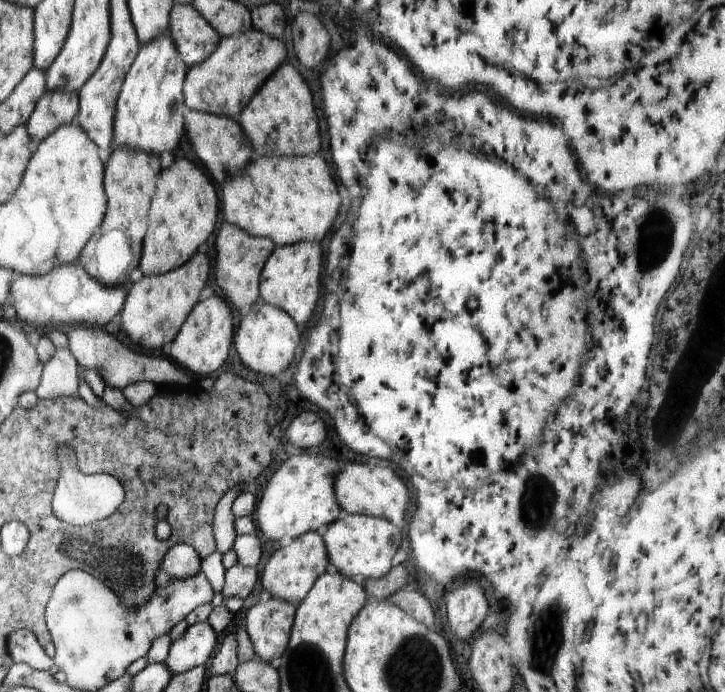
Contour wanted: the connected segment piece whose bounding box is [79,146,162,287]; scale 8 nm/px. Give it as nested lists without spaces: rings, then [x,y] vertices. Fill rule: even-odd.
[[[122,146],[122,147],[117,147],[116,149],[112,149],[110,156],[108,157],[108,160],[106,161],[106,164],[104,165],[104,174],[103,174],[103,187],[106,193],[106,198],[107,198],[107,209],[106,209],[106,214],[104,215],[102,224],[100,224],[99,229],[94,231],[94,234],[88,239],[88,242],[84,245],[84,248],[82,249],[82,252],[80,253],[79,260],[80,260],[80,265],[82,265],[82,268],[98,283],[101,284],[102,286],[105,287],[117,287],[118,285],[126,285],[129,281],[131,281],[137,274],[138,268],[139,268],[139,262],[141,261],[141,252],[142,252],[142,243],[146,234],[146,231],[148,230],[148,219],[149,219],[149,210],[150,210],[150,205],[151,205],[151,200],[153,199],[153,196],[155,195],[156,192],[156,181],[158,180],[158,174],[160,174],[160,161],[159,161],[159,156],[158,155],[152,155],[150,153],[145,153],[139,150],[134,150],[133,148]],[[112,230],[118,230],[118,232],[122,232],[124,236],[126,236],[126,240],[128,240],[128,246],[130,246],[130,258],[128,258],[128,268],[130,270],[130,275],[133,276],[133,278],[129,278],[128,281],[124,280],[124,278],[98,278],[98,270],[100,270],[100,258],[96,257],[96,244],[100,242],[100,238],[104,238],[104,236],[108,236],[108,232],[112,232]]]

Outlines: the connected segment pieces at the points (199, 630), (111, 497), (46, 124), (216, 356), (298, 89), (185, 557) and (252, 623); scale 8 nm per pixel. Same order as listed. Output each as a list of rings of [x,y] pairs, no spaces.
[[[208,621],[190,625],[181,638],[172,643],[170,652],[163,663],[172,674],[183,673],[191,668],[202,666],[212,656],[216,639],[217,634]]]
[[[58,448],[56,451],[60,461],[60,474],[54,488],[51,509],[60,520],[65,523],[86,526],[93,522],[107,519],[124,502],[125,490],[118,479],[112,474],[100,472],[98,474],[84,474],[78,470],[74,451]]]
[[[46,91],[25,124],[32,146],[51,136],[58,127],[76,123],[78,111],[78,93]]]
[[[212,295],[196,303],[166,352],[178,366],[184,366],[186,370],[208,376],[216,372],[228,358],[234,336],[229,303],[222,296]]]
[[[292,64],[280,65],[241,110],[237,120],[256,156],[315,155],[320,150],[318,118],[310,88]]]
[[[177,542],[164,555],[155,576],[157,586],[166,586],[172,579],[181,579],[185,573],[196,570],[196,559],[193,548],[186,543]]]
[[[271,597],[267,602],[259,602],[249,609],[245,628],[253,644],[256,657],[267,663],[277,663],[288,646],[296,609],[296,604],[276,597]]]

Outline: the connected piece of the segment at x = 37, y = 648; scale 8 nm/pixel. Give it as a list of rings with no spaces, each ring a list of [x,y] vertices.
[[[29,630],[12,631],[8,635],[8,652],[11,662],[24,663],[39,671],[54,670],[53,658],[46,654],[36,635]]]

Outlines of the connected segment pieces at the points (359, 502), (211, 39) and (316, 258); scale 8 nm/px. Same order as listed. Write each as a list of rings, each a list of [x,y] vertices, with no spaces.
[[[356,462],[339,470],[334,481],[334,494],[342,510],[357,515],[368,515],[389,520],[400,530],[404,528],[404,516],[410,502],[410,490],[402,478],[388,466],[372,462]]]
[[[174,2],[169,14],[169,34],[189,69],[216,50],[221,36],[191,5]]]
[[[300,241],[277,246],[268,257],[259,278],[259,291],[264,303],[281,308],[299,328],[305,326],[316,310],[318,298],[323,292],[324,265],[322,250],[317,242]]]

